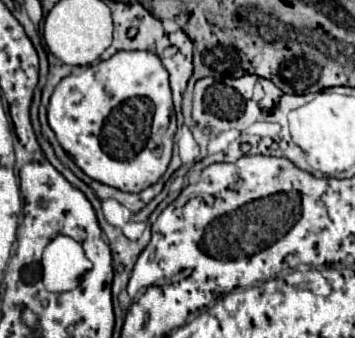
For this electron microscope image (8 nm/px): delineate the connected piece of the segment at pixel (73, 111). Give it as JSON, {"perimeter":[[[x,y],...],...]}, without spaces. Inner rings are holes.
{"perimeter":[[[118,51],[106,61],[80,69],[78,73],[70,73],[70,77],[64,77],[56,85],[48,105],[48,123],[56,133],[62,149],[88,177],[120,191],[140,193],[164,175],[172,157],[176,117],[172,107],[168,71],[164,69],[156,53]]]}

